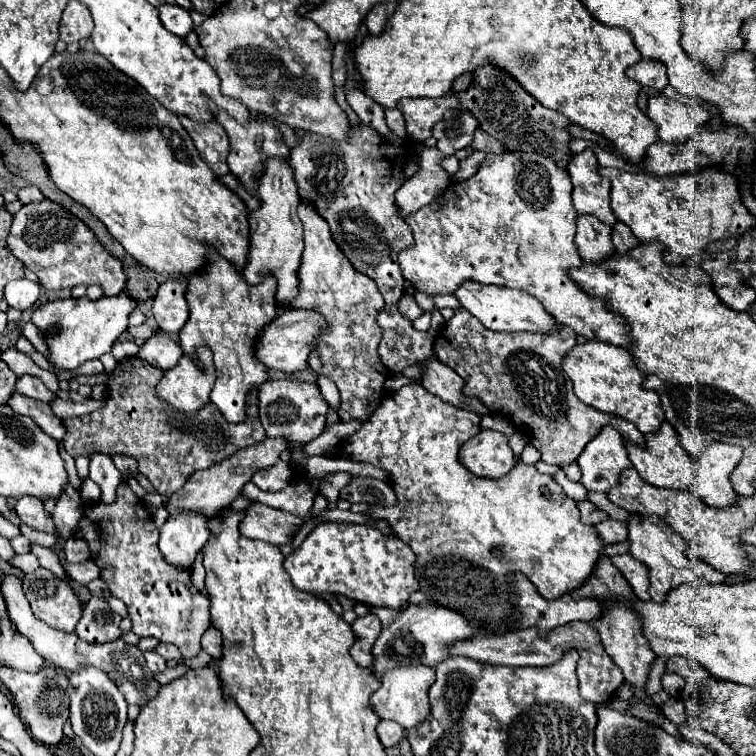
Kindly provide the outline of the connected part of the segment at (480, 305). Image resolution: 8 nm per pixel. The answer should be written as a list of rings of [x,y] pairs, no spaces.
[[[463,281],[459,289],[453,293],[463,309],[467,309],[471,315],[475,315],[487,329],[493,331],[539,331],[549,333],[553,331],[555,319],[543,309],[543,305],[527,295],[527,291],[519,289],[503,289],[499,285],[479,285],[477,281]]]

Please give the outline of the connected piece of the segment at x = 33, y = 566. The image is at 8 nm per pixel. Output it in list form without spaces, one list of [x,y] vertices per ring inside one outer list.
[[[33,553],[15,555],[9,563],[13,563],[15,567],[19,567],[19,569],[21,569],[21,571],[25,571],[25,573],[33,573],[33,571],[37,571],[37,569],[39,569],[39,561],[37,561],[37,557],[35,557]]]

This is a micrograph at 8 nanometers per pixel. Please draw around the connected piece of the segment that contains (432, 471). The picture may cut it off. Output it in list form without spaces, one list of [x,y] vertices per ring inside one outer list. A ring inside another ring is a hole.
[[[411,383],[389,393],[381,401],[369,421],[365,421],[345,445],[339,445],[339,458],[373,463],[391,473],[391,487],[395,489],[399,503],[389,509],[373,505],[369,515],[375,519],[387,519],[395,535],[415,551],[419,585],[427,599],[483,621],[489,631],[499,631],[503,621],[509,619],[507,611],[511,611],[505,579],[507,573],[523,571],[537,591],[551,601],[579,587],[591,575],[591,569],[603,551],[603,543],[593,527],[581,523],[575,501],[567,495],[563,497],[563,489],[553,477],[537,473],[535,467],[517,461],[509,475],[501,479],[481,479],[471,475],[471,471],[459,461],[459,449],[465,441],[475,437],[479,429],[479,413],[443,403],[421,385]],[[495,545],[503,549],[503,557],[491,553],[491,547]]]

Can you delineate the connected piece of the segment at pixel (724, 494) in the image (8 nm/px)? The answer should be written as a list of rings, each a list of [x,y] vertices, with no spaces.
[[[711,443],[703,453],[693,459],[697,469],[695,493],[711,507],[729,507],[733,505],[735,491],[729,481],[731,471],[741,459],[741,449],[727,443]]]

